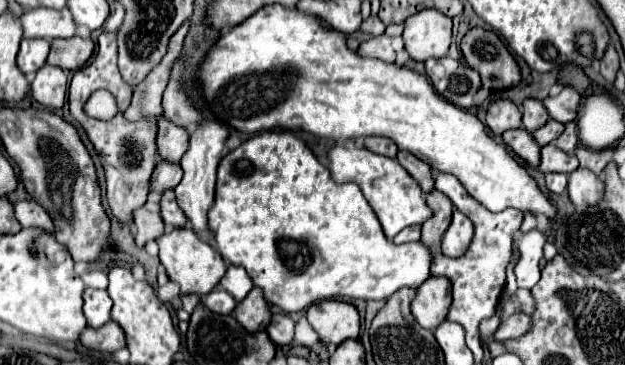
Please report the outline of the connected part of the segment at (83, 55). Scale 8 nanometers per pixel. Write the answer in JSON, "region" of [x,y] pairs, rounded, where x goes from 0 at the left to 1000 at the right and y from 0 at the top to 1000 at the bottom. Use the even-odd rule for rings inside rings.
{"region":[[[126,99],[117,104],[88,104],[82,115],[82,148],[75,159],[78,175],[94,181],[101,192],[126,192],[149,148],[149,115],[133,110]]]}

